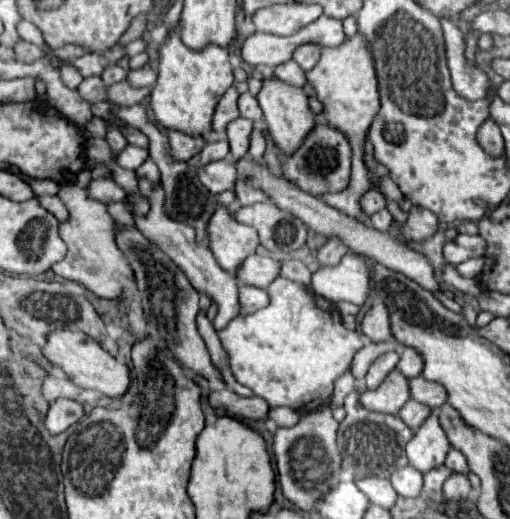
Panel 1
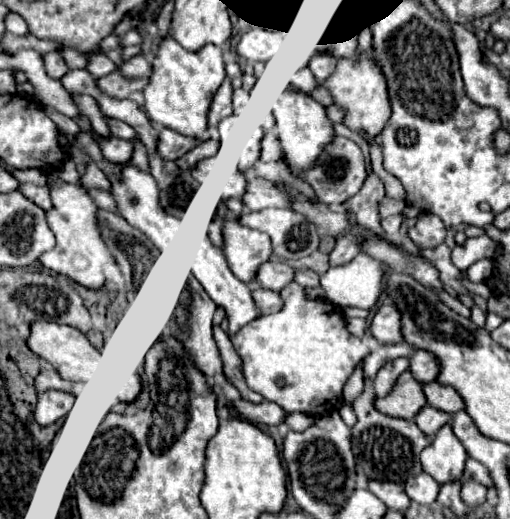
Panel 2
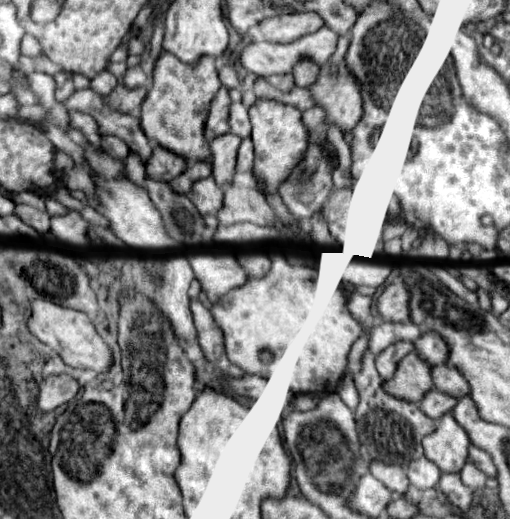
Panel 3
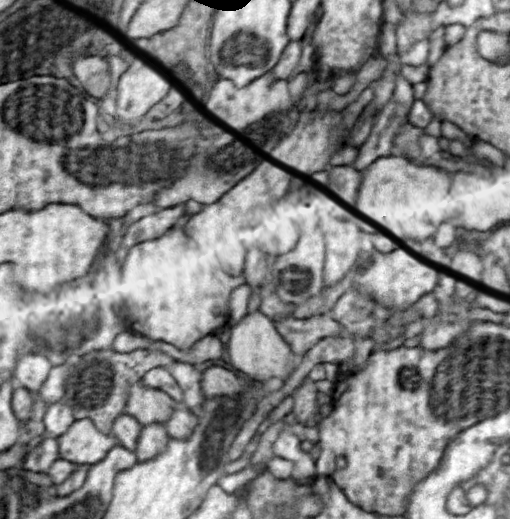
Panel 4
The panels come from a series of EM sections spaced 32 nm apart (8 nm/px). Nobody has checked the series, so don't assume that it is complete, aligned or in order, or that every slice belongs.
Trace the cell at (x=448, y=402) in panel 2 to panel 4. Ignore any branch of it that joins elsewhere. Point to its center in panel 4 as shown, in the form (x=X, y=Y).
(x=152, y=441)

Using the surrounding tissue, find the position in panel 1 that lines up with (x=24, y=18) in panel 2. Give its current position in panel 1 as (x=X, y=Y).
(x=41, y=27)

